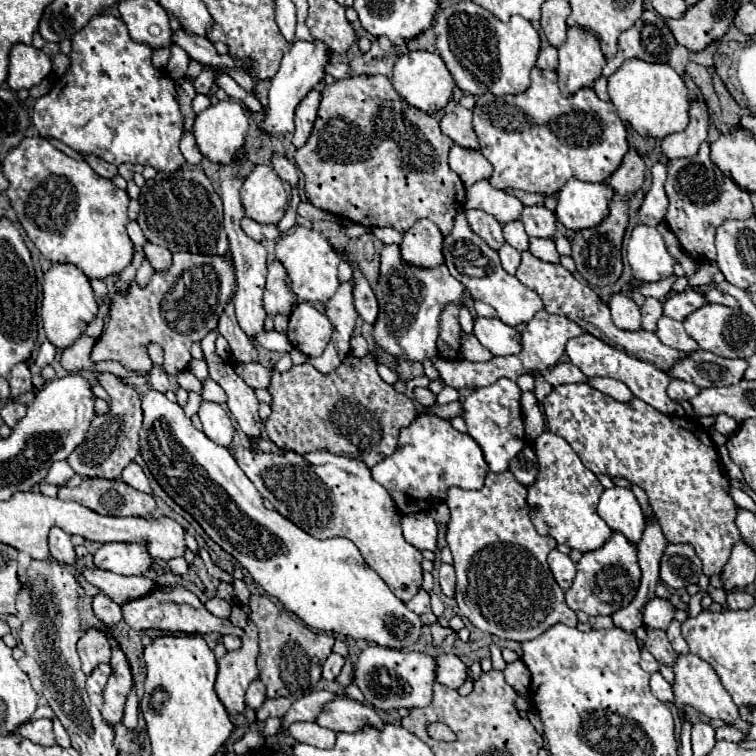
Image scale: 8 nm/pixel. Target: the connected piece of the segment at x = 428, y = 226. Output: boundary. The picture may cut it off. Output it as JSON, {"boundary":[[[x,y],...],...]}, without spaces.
{"boundary":[[[422,218],[412,224],[412,228],[406,232],[404,242],[400,244],[402,260],[406,260],[412,266],[438,266],[444,262],[442,256],[442,234],[440,228]]]}

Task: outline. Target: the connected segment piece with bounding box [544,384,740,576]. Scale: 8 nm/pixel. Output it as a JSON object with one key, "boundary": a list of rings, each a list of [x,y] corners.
{"boundary":[[[588,384],[556,386],[554,392],[544,400],[544,416],[550,432],[562,436],[574,448],[574,452],[580,456],[582,464],[588,470],[592,470],[594,474],[606,474],[610,478],[622,476],[632,484],[644,488],[666,540],[672,544],[692,544],[702,560],[702,570],[706,576],[722,572],[724,564],[730,558],[732,546],[740,540],[740,532],[734,524],[736,504],[726,494],[728,478],[722,472],[720,458],[708,428],[704,428],[698,420],[690,416],[662,414],[646,402],[640,402],[638,398],[634,398],[630,404],[616,402],[600,390],[590,388]]]}

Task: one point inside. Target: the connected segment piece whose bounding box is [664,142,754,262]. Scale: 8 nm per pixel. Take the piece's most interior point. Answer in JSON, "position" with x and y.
{"position":[701,198]}

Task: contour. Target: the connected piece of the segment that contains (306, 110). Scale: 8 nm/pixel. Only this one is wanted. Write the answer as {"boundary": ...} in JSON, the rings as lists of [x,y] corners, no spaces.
{"boundary":[[[310,90],[304,100],[298,104],[296,108],[296,130],[292,134],[292,144],[296,148],[304,146],[310,132],[312,132],[312,126],[314,126],[314,120],[316,120],[316,112],[318,112],[318,106],[320,106],[320,92],[318,90]]]}

